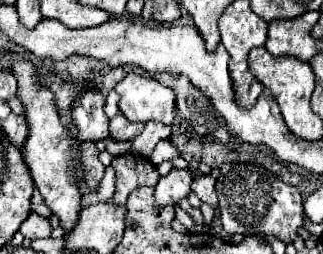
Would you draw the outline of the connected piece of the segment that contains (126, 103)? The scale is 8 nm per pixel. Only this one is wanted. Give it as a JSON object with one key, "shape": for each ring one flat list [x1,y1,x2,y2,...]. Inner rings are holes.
{"shape":[[127,74,115,92,121,96,119,110,131,122,173,122,175,94,171,88,163,86,155,78]]}

